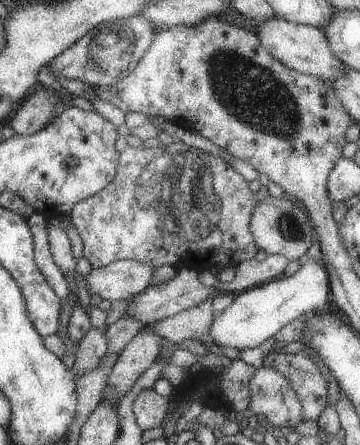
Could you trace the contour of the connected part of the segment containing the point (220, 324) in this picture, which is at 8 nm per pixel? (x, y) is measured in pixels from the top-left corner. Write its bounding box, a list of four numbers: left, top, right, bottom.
[209,256,330,351]

